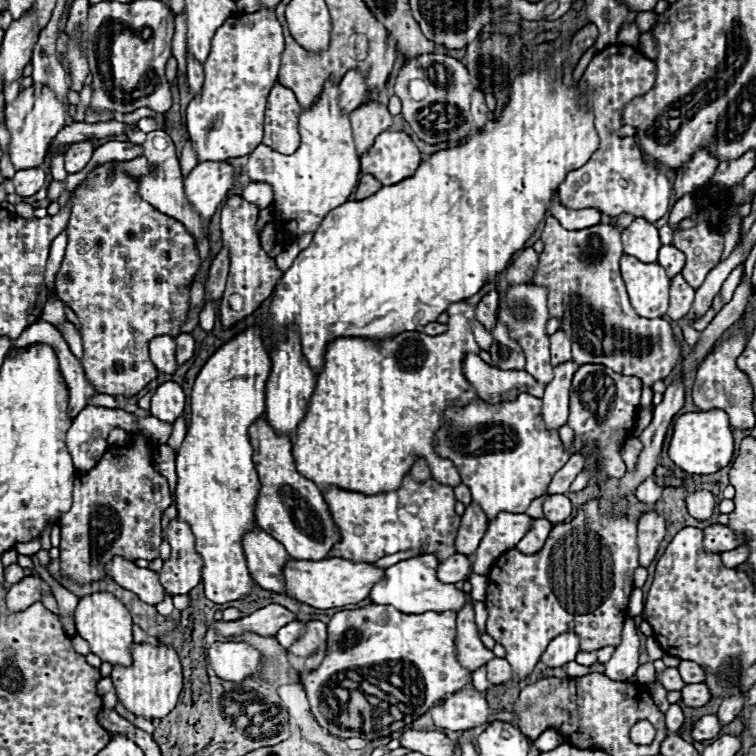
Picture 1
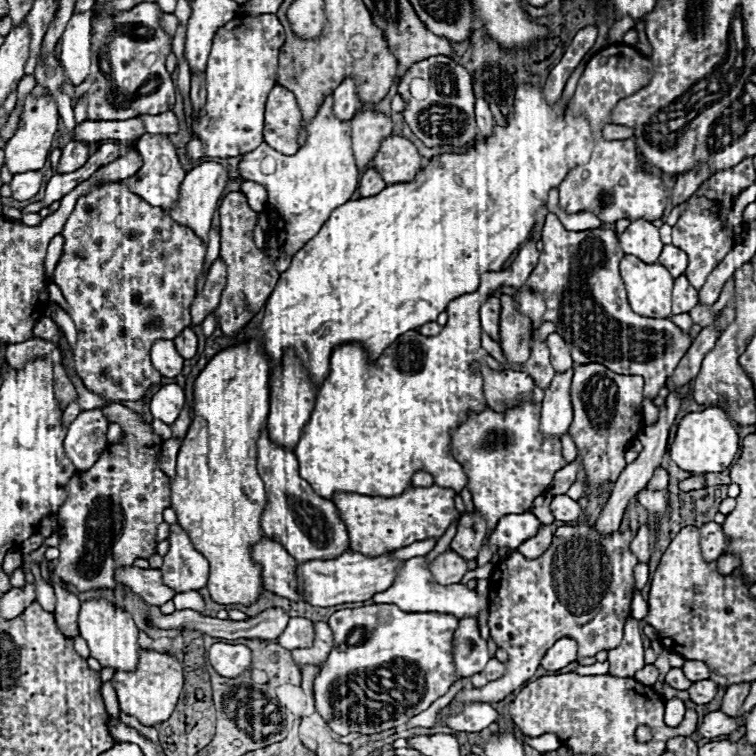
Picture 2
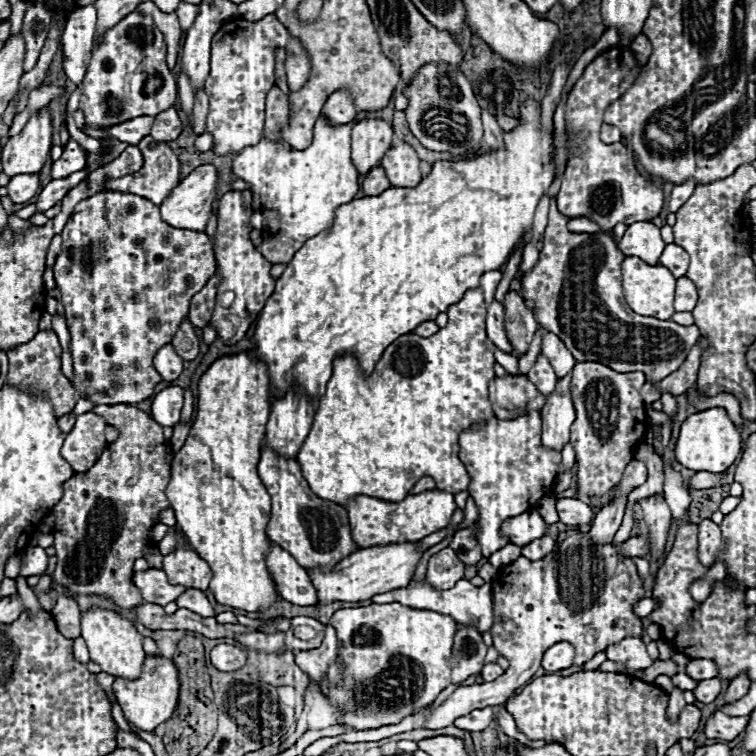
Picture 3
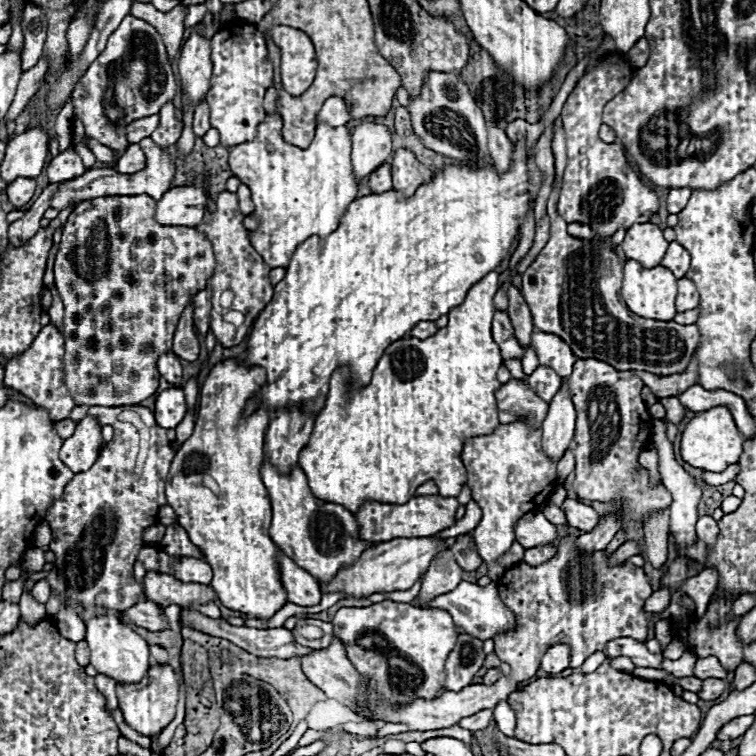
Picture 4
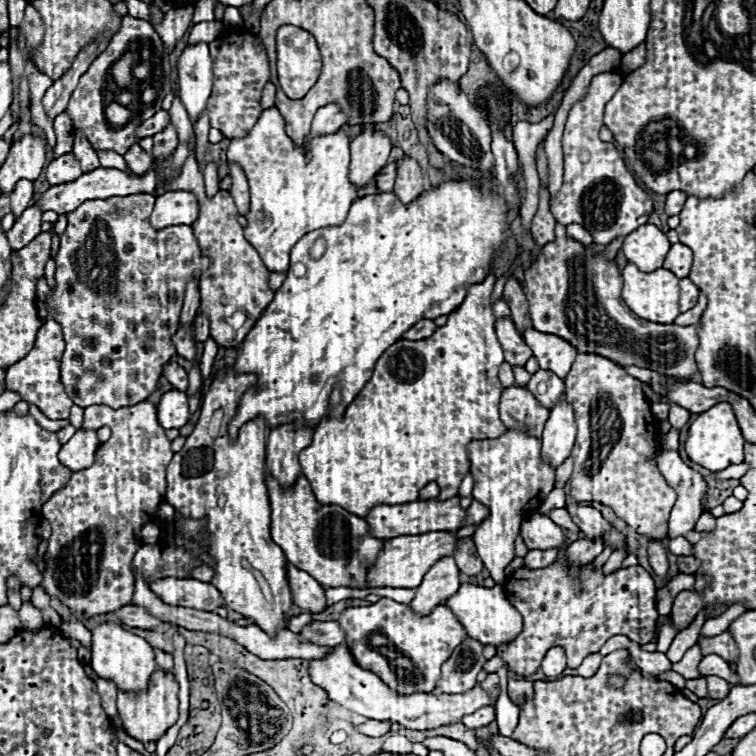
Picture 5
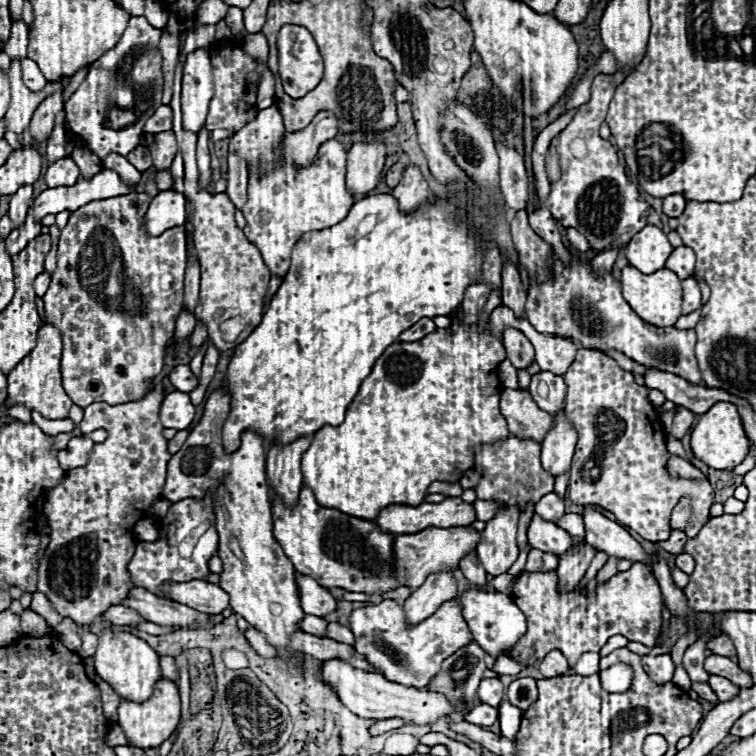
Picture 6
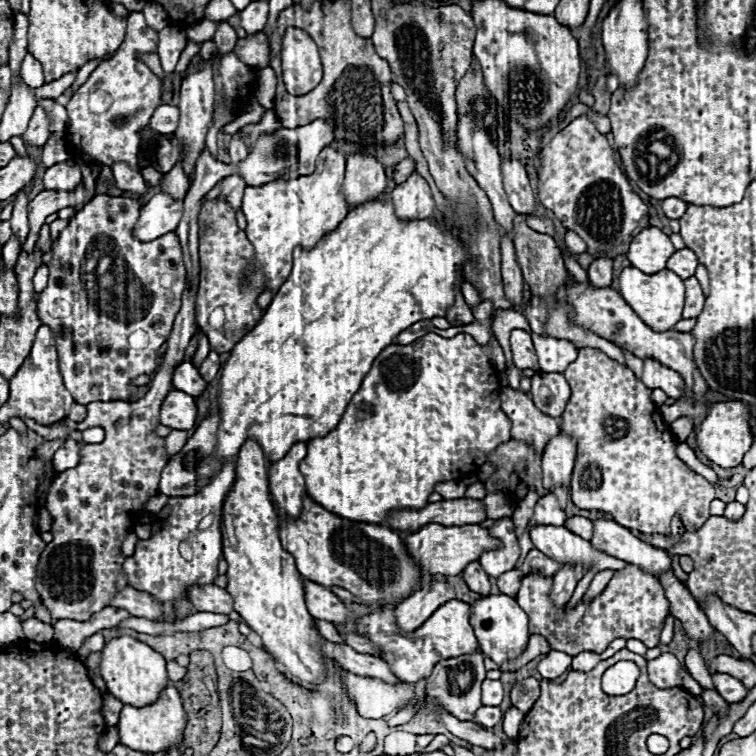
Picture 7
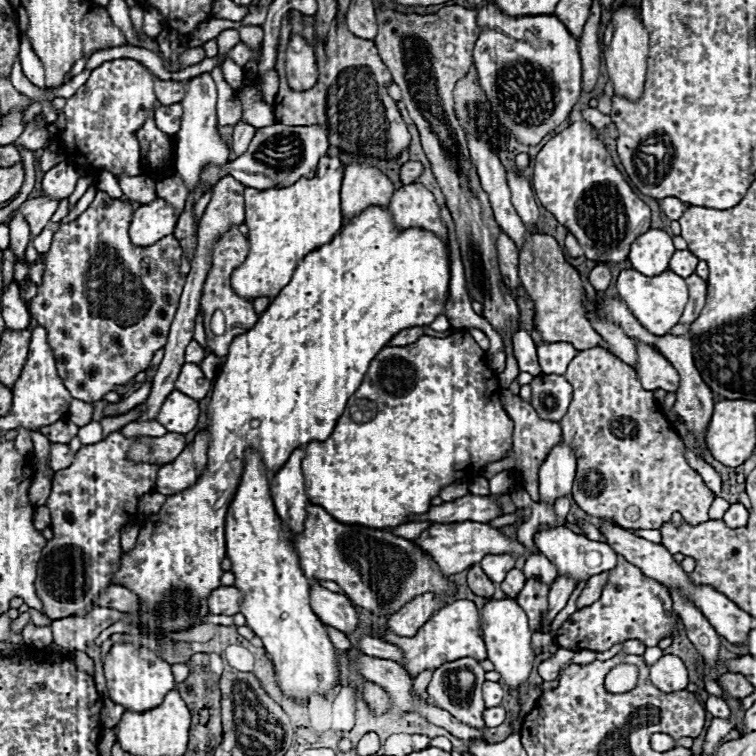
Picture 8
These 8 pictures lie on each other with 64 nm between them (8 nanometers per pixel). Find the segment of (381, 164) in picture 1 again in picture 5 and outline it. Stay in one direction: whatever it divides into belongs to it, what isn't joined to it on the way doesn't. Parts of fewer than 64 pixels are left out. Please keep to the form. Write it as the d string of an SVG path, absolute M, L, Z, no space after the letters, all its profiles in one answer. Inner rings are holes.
M408 156L398 160L398 176L394 184L394 194L402 200L402 204L410 204L424 192L426 192L426 180L422 178L422 170L418 162Z

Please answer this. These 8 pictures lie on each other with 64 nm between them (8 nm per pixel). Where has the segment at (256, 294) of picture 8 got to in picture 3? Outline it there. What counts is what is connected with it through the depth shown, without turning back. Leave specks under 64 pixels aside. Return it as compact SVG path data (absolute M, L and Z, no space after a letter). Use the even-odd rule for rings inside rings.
M324 116L314 124L314 140L306 150L288 150L262 138L254 146L234 154L232 170L260 196L260 212L266 218L258 252L272 264L288 264L294 252L310 238L328 232L338 206L354 200L358 192L358 172L350 160L350 126L332 126Z

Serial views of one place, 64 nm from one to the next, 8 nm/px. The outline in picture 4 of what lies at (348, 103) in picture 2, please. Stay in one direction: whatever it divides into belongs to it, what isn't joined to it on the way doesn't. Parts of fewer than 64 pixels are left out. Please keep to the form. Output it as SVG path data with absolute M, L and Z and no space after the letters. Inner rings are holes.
M332 96L332 98L328 98L328 100L324 102L322 110L318 112L318 120L316 120L316 122L318 122L318 124L324 122L324 124L328 124L328 126L332 126L332 128L344 126L344 124L350 122L350 108L348 108L348 104L346 104L342 98Z

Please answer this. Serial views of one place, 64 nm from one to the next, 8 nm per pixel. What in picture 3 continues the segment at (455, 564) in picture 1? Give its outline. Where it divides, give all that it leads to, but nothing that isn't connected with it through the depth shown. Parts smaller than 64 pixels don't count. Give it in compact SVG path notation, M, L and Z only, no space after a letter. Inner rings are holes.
M444 548L428 560L426 582L434 590L454 588L454 584L464 578L464 568L466 566L456 558L456 552L450 548Z

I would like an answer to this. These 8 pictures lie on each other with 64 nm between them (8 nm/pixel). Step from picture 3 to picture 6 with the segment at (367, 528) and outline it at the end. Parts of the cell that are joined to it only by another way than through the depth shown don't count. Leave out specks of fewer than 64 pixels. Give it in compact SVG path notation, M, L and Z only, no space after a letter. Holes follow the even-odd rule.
M446 498L438 504L424 502L420 506L388 506L384 508L378 518L374 520L384 532L390 534L414 534L422 528L428 528L430 524L438 524L440 528L454 528L454 524L472 524L476 522L476 512L472 504L466 504L462 498Z

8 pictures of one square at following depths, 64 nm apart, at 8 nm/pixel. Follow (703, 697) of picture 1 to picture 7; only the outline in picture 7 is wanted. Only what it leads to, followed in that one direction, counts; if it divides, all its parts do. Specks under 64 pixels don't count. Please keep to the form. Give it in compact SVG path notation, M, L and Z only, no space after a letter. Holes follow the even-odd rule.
M714 674L712 676L714 680L714 686L718 690L718 694L728 702L728 704L734 704L734 702L740 702L746 694L748 694L748 688L734 676L730 674Z

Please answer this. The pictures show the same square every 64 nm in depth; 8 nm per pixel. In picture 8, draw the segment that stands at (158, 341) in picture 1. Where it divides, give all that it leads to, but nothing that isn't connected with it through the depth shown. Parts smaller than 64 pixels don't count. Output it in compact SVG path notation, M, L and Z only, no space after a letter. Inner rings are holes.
M184 364L180 370L180 376L176 380L176 390L184 392L186 396L194 400L202 400L212 386L212 380L208 380L198 364Z

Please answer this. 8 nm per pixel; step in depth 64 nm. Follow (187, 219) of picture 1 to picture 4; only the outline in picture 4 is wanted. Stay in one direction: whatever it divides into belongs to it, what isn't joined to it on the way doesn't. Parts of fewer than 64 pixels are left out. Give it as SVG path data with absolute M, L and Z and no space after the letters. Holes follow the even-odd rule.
M146 138L140 142L144 154L146 154L146 168L136 174L120 174L113 168L94 168L86 170L82 176L74 180L66 180L58 186L54 196L50 198L50 208L68 208L74 204L80 204L84 200L92 200L98 196L136 196L136 194L148 194L154 196L154 200L160 200L164 192L170 190L170 182L174 178L174 162L168 152L160 150L152 138Z

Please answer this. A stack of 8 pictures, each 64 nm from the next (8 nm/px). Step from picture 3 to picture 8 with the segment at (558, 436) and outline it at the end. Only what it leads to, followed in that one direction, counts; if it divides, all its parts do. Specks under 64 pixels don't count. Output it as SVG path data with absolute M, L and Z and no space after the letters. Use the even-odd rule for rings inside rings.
M566 444L552 448L540 466L540 502L554 504L558 498L570 496L574 476L576 460L570 448Z

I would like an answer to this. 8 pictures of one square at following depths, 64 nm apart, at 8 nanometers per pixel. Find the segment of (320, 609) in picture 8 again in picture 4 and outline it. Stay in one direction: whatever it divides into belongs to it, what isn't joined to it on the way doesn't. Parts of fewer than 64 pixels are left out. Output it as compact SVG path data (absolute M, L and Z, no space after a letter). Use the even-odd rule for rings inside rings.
M280 554L280 574L282 574L282 584L288 592L288 600L298 606L316 606L320 604L320 584L314 580L306 570L298 568L288 556Z

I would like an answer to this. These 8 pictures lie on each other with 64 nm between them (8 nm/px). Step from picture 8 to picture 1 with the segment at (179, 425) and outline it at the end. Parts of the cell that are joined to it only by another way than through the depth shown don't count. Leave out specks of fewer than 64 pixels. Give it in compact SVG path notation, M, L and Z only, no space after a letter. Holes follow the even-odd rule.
M164 382L152 396L152 416L162 422L174 422L184 410L184 392L176 382Z

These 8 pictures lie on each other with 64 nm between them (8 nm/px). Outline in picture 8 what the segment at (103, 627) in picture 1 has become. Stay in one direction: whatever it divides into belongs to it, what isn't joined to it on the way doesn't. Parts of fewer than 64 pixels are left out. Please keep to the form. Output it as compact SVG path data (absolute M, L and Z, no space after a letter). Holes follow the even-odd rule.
M114 644L104 660L104 676L108 682L110 700L132 712L148 712L160 706L176 682L170 664L160 660L152 650L134 644Z

